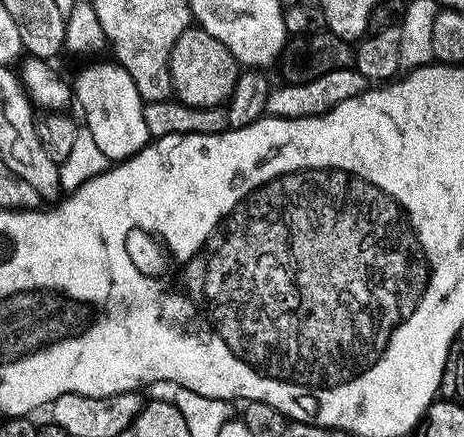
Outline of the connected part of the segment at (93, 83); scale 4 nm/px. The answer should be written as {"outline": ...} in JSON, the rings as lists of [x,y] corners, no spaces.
{"outline":[[[113,60],[97,61],[83,64],[86,66],[72,81],[73,96],[76,105],[78,103],[86,116],[84,125],[92,131],[92,139],[96,139],[100,151],[104,151],[109,161],[117,163],[139,153],[145,145],[150,144],[152,138],[144,123],[144,102],[140,91],[136,91],[136,83],[132,83],[132,75],[128,75],[128,71]]]}

